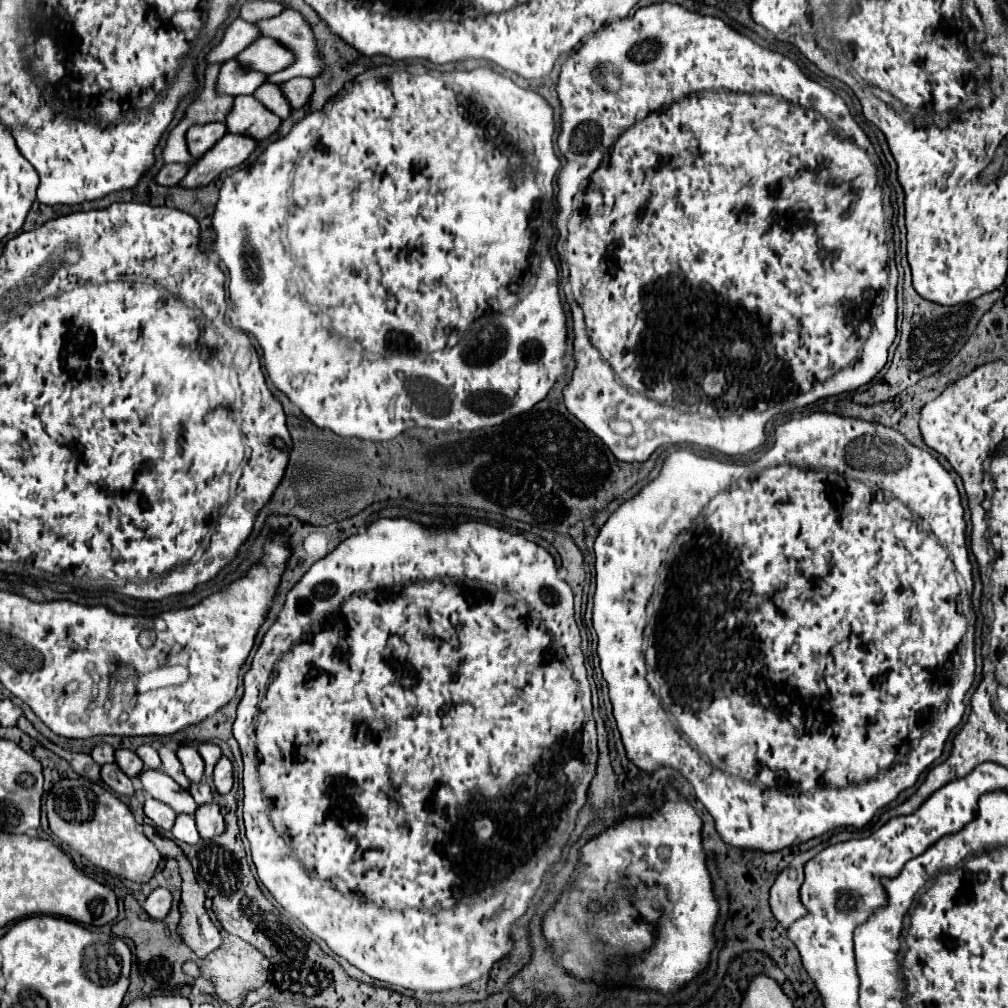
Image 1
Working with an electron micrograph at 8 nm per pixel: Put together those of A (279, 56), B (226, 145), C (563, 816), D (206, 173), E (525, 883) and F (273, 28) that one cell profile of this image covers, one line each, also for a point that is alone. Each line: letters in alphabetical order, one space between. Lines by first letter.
A
B D
C E
F

